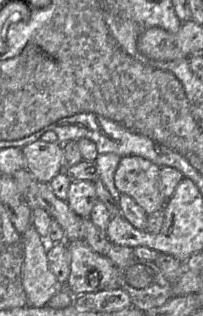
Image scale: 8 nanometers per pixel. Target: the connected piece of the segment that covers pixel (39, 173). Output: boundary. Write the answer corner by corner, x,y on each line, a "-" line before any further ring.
37,140
25,145
26,168
37,180
49,183
63,168
63,144

